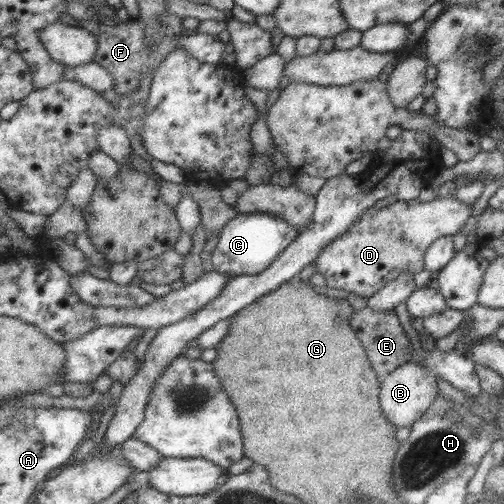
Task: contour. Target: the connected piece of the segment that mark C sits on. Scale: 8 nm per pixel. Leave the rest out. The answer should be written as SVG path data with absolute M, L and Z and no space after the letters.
M243 213L227 221L218 232L211 254L213 271L254 275L265 270L273 259L300 233L297 227L264 214Z

